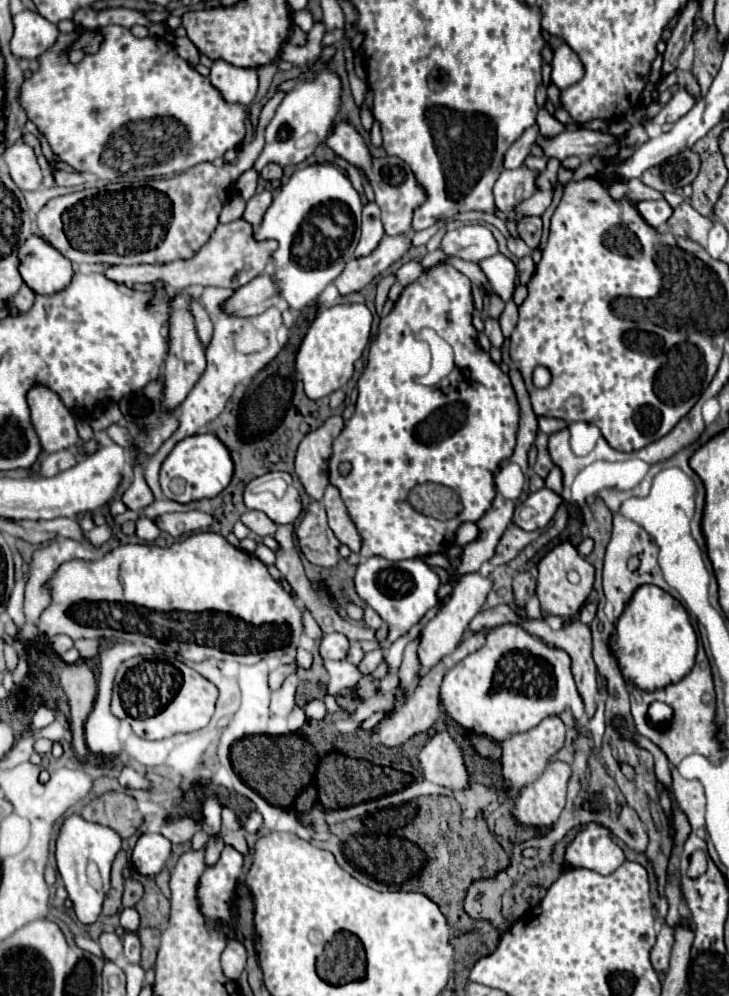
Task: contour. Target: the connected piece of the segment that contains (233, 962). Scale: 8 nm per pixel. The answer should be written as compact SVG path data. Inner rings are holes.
M229 940L223 956L221 956L221 966L223 966L223 972L227 978L231 980L237 980L243 972L247 964L247 952L245 952L245 946L237 940Z

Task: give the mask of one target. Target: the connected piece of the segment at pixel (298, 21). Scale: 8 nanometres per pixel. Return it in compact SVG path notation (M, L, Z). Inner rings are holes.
M307 9L297 11L294 14L293 23L301 28L304 32L309 32L314 25L313 17Z

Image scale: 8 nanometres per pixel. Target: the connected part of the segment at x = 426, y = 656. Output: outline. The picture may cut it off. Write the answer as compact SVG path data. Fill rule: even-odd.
M479 572L475 574L463 574L463 578L459 578L459 582L455 582L449 600L441 606L441 610L427 622L423 636L421 636L421 644L419 644L419 660L421 660L421 670L419 676L425 676L443 656L451 654L457 644L463 638L463 632L467 630L471 618L481 610L481 606L485 604L485 598L489 594L493 586L493 580L487 576L481 576Z

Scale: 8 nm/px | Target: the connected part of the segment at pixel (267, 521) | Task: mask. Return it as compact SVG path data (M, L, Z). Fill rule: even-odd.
M247 510L243 516L241 516L241 522L251 530L255 532L257 536L273 536L277 526L275 522L271 522L271 518L267 518L263 512L257 512L257 510Z

